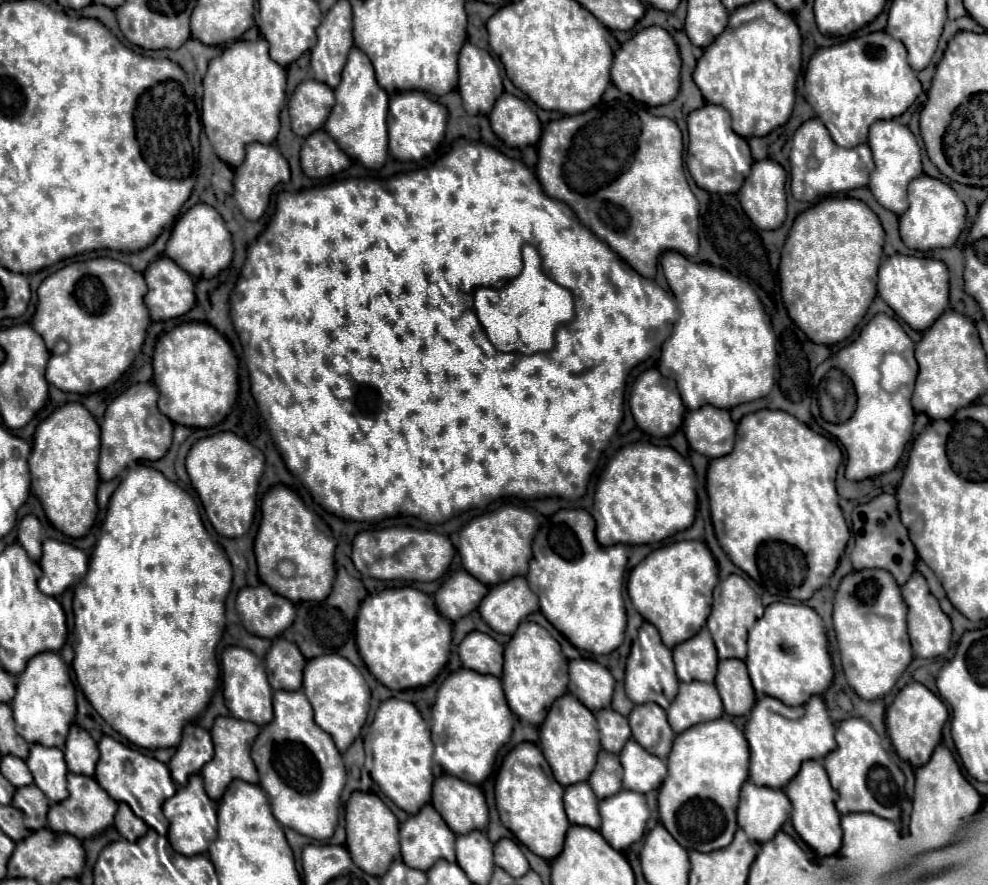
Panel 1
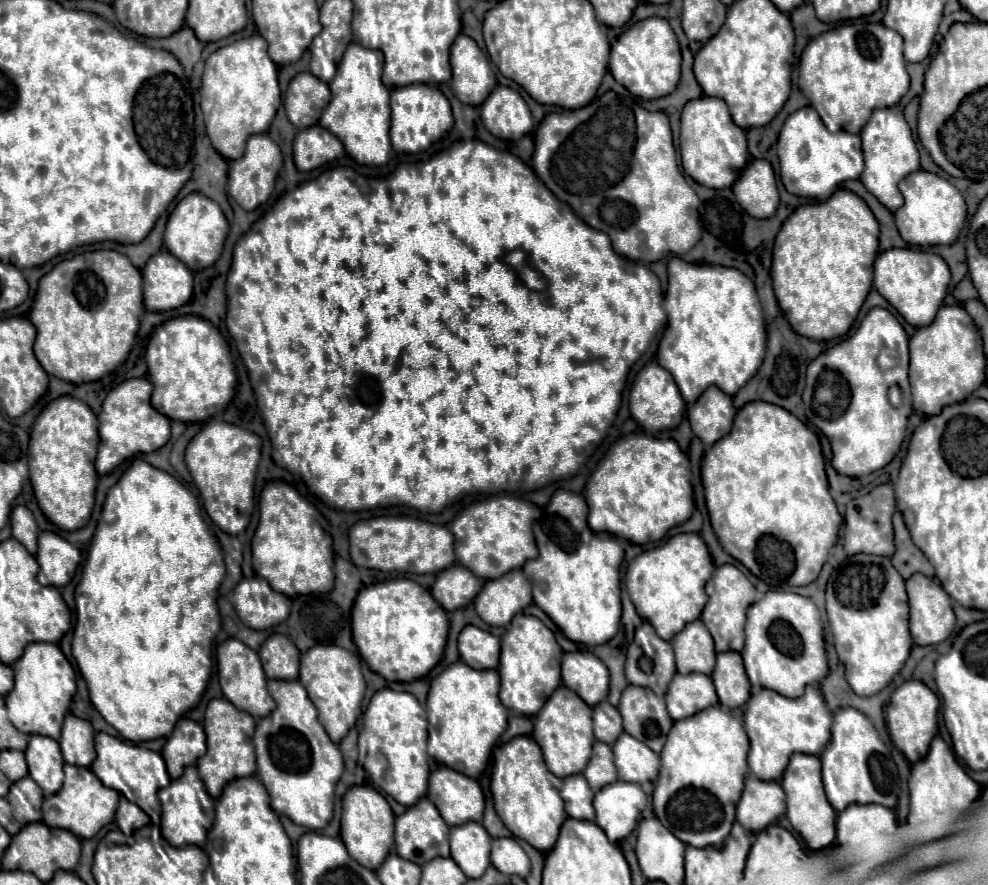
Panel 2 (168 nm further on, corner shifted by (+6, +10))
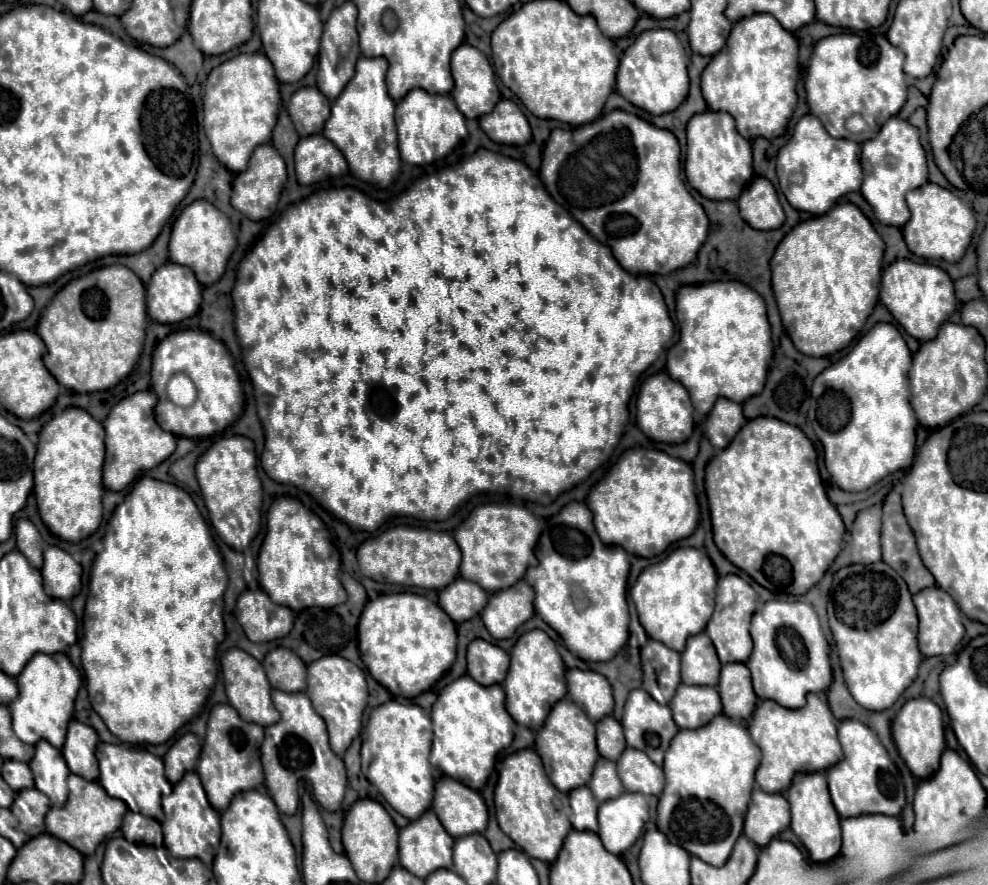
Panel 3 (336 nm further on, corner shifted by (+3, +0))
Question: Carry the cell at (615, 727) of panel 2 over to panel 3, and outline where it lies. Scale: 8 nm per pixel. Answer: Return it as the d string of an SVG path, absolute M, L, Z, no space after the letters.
M614 716L602 718L596 724L596 732L598 732L598 752L600 752L600 756L604 756L608 760L618 760L618 756L626 748L620 722Z

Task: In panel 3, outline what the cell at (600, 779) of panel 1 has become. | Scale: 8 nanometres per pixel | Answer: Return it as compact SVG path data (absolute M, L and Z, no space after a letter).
M598 758L596 770L588 782L588 788L592 790L592 794L598 802L606 802L608 798L620 796L624 792L624 786L616 774L616 762Z

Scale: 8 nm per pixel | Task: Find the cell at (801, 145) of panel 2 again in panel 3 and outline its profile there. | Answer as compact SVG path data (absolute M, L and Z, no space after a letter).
M806 114L798 120L790 142L780 148L776 172L780 190L792 208L810 214L824 214L840 196L860 190L860 144L844 138L832 138L816 116Z

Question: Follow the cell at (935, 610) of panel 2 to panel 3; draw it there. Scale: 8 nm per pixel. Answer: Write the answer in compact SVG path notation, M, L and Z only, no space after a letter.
M938 586L924 588L924 590L920 590L920 594L914 596L914 606L916 606L918 618L920 618L920 630L918 630L920 652L924 656L948 656L948 654L952 654L964 636L964 624L962 624L962 612L956 606L956 602L950 598L950 594L946 594Z

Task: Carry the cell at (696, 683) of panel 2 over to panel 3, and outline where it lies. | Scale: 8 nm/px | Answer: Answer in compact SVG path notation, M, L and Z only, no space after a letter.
M680 684L670 702L670 710L678 728L700 728L722 712L720 694L712 686Z

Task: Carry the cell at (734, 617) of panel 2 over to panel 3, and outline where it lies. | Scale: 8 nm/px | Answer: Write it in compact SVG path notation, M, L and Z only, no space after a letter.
M728 574L718 580L716 586L716 608L706 626L706 634L712 638L716 652L722 664L728 662L746 662L752 652L752 638L750 638L750 618L756 612L758 594L754 588L736 574Z

